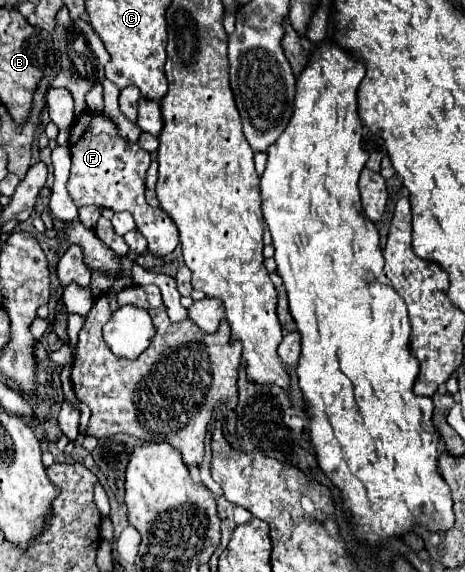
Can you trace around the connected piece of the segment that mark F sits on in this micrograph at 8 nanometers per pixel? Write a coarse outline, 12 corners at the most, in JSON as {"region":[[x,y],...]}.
{"region":[[91,111],[69,127],[77,207],[129,211],[157,257],[177,227],[145,201],[149,153]]}

